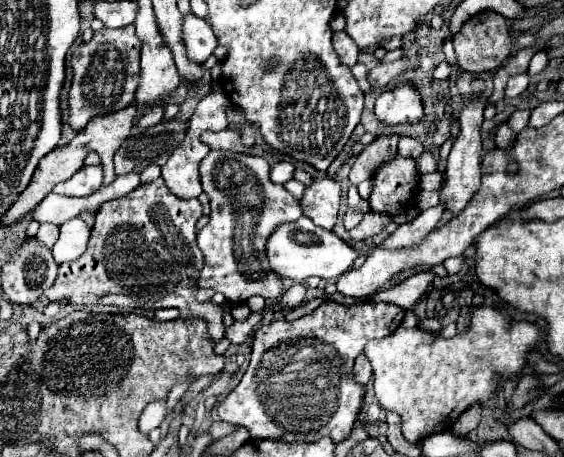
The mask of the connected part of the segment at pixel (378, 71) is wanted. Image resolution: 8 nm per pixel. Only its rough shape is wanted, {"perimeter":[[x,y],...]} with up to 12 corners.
{"perimeter":[[409,59],[379,63],[369,71],[373,87],[385,87],[409,69]]}

